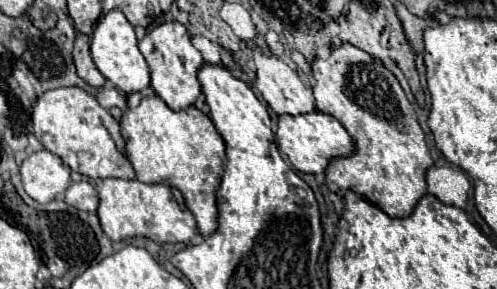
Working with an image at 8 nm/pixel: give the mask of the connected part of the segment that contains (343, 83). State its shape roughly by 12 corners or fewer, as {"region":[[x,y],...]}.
{"region":[[350,43],[316,59],[316,109],[356,143],[326,185],[408,217],[426,135],[396,77]]}

